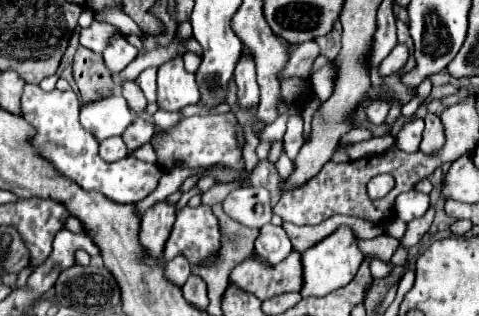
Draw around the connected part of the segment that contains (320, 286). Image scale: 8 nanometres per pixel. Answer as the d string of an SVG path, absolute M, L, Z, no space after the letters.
M338 227L332 235L316 243L314 247L306 249L302 253L302 265L304 265L304 287L300 291L302 297L324 297L332 293L334 289L340 289L350 283L350 279L356 275L360 263L364 259L364 253L358 247L358 239L352 233L350 227Z

